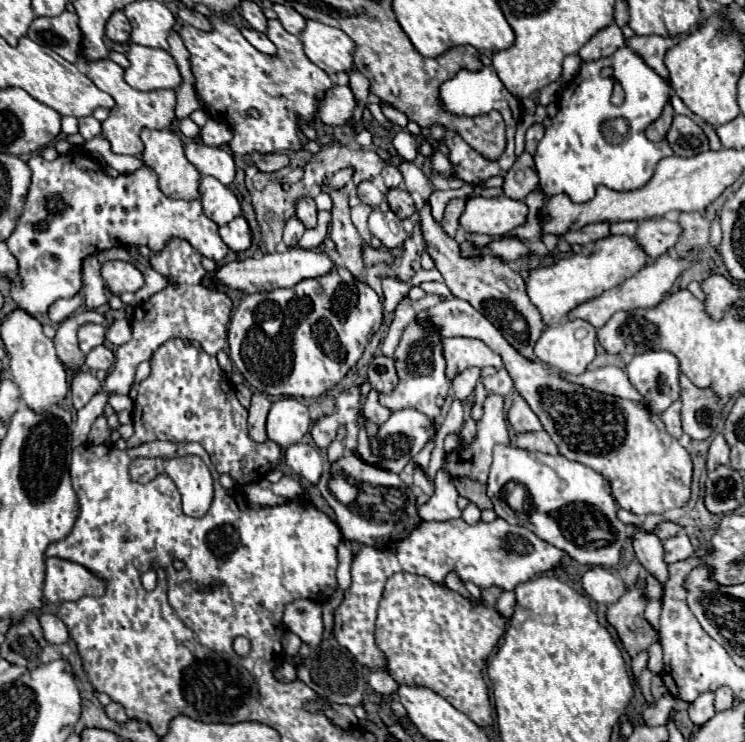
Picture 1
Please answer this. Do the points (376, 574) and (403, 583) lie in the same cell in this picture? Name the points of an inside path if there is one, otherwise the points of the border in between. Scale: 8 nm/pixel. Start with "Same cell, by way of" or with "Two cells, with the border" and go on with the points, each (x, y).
Two cells, with the border (387, 661), (385, 653), (377, 646), (375, 634), (378, 607), (387, 580), (393, 574), (406, 572), (416, 576), (426, 576), (435, 584), (446, 585)

